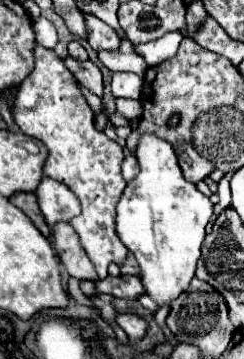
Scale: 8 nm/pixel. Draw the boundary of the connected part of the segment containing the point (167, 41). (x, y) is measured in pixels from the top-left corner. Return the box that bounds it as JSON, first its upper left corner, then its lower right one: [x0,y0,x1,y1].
[135,32,183,66]

